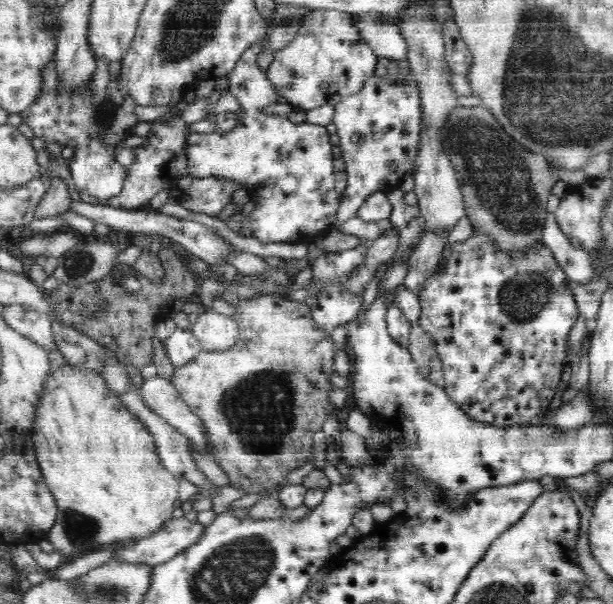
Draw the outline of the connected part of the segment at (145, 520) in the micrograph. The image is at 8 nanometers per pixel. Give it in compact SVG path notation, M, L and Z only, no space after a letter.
M72 363L72 366L64 366L60 370L54 370L52 376L49 376L48 373L43 384L45 385L42 388L42 392L35 402L31 442L34 443L35 459L42 471L43 481L50 490L51 495L54 496L55 504L57 505L56 524L48 532L48 540L54 545L55 551L66 558L69 556L85 556L98 551L101 547L116 544L126 545L128 542L136 542L136 540L147 538L152 533L162 529L163 525L173 517L174 504L179 499L179 480L161 463L161 459L157 455L156 440L153 439L152 433L140 417L130 411L124 404L124 401L118 397L118 393L113 392L113 389L106 385L104 375L100 378L96 372L92 372L92 369L82 370L82 366Z

